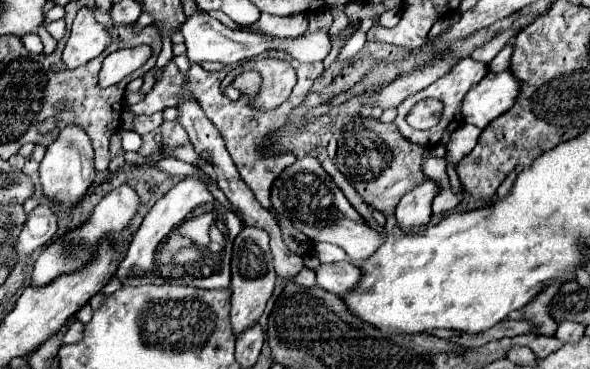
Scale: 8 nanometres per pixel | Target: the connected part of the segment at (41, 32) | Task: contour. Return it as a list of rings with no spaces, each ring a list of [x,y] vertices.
[[[41,26],[37,33],[43,44],[43,53],[46,55],[51,54],[57,47],[57,41],[47,32],[46,28]]]

